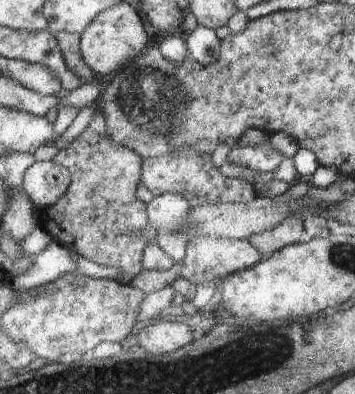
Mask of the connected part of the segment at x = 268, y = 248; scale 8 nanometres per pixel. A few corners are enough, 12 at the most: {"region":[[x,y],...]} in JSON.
{"region":[[304,218],[248,238],[262,256],[306,240]]}

